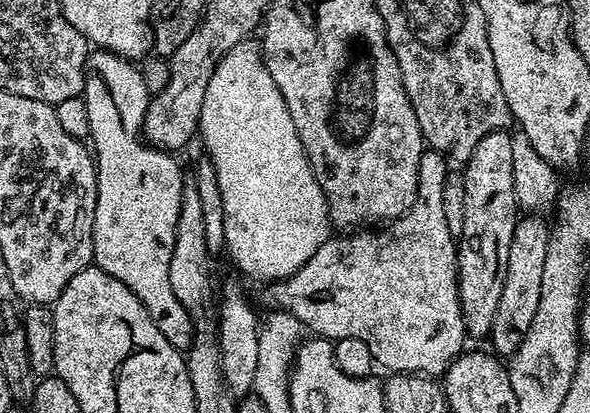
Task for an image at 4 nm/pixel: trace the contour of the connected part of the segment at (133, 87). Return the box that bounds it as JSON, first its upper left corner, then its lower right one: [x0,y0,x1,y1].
[82,50,191,350]

